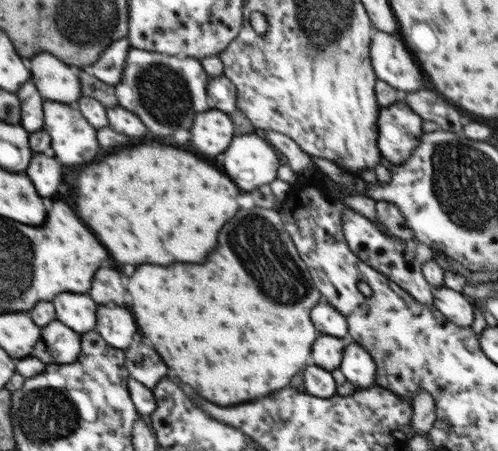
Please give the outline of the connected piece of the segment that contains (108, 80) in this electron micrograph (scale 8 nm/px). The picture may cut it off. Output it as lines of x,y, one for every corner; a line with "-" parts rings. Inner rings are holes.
123,37
113,41
97,62
91,65
91,74
108,85
117,85
126,70
126,60
132,46
129,38

